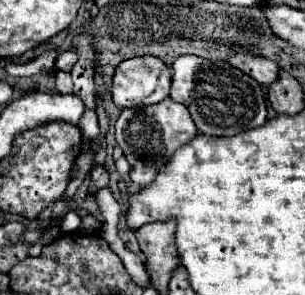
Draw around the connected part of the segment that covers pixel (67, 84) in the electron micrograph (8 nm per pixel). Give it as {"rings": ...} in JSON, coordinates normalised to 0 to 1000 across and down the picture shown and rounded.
{"rings":[[[190,237],[187,254],[180,254],[180,281],[187,281],[187,308],[193,308],[200,322],[239,315],[239,275],[220,241]]]}

